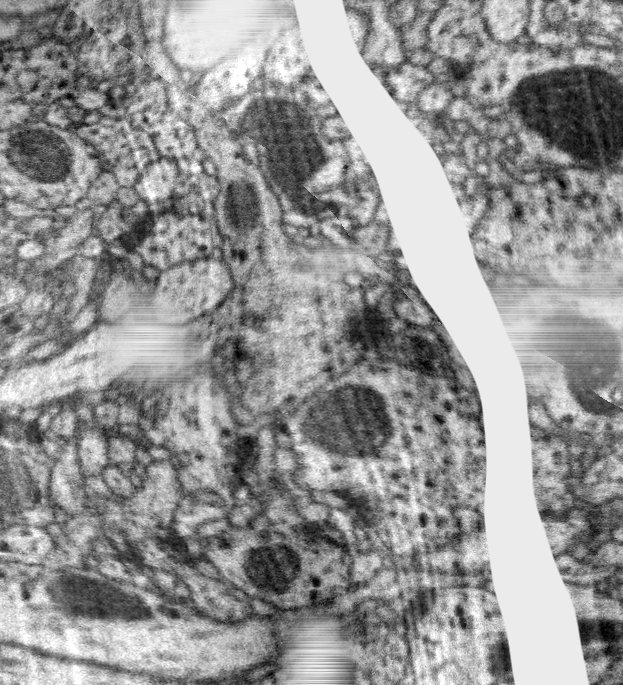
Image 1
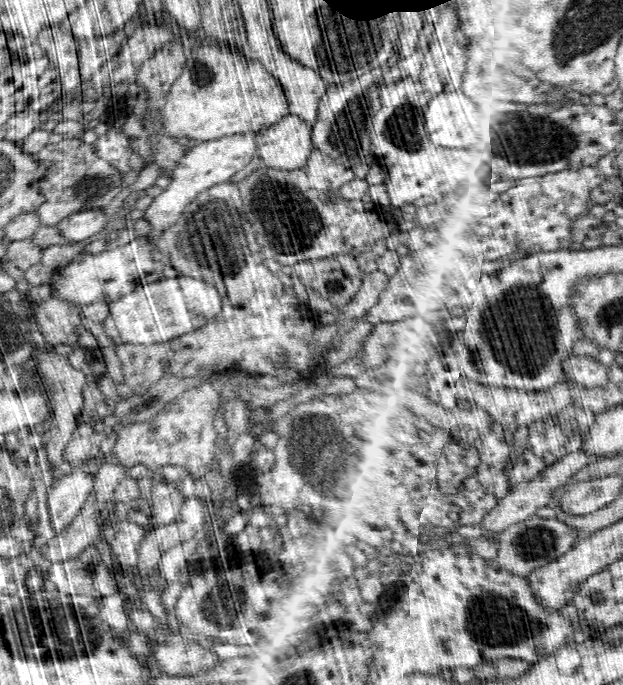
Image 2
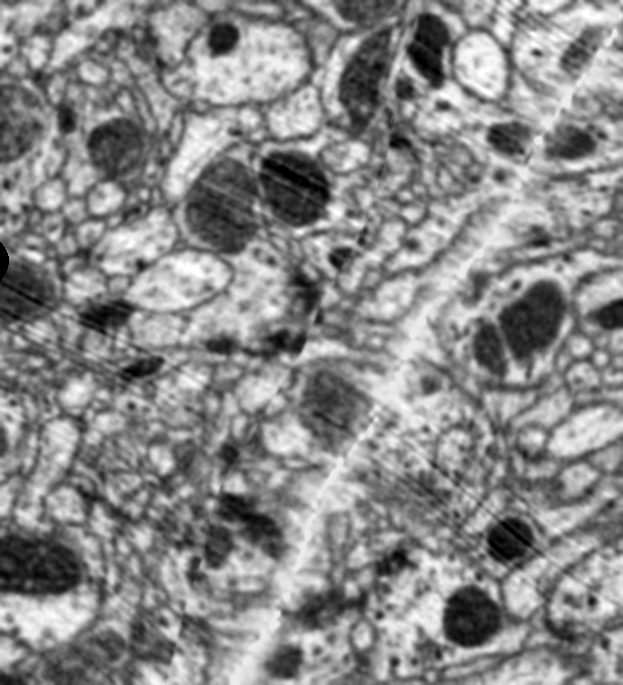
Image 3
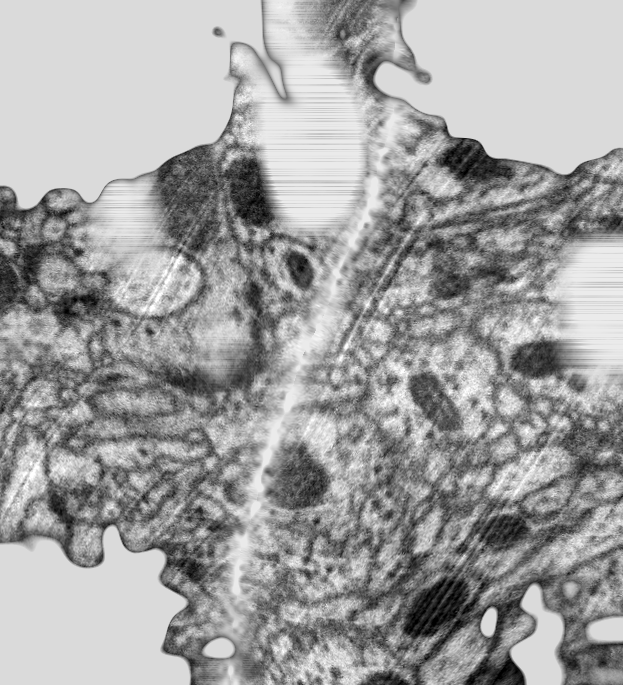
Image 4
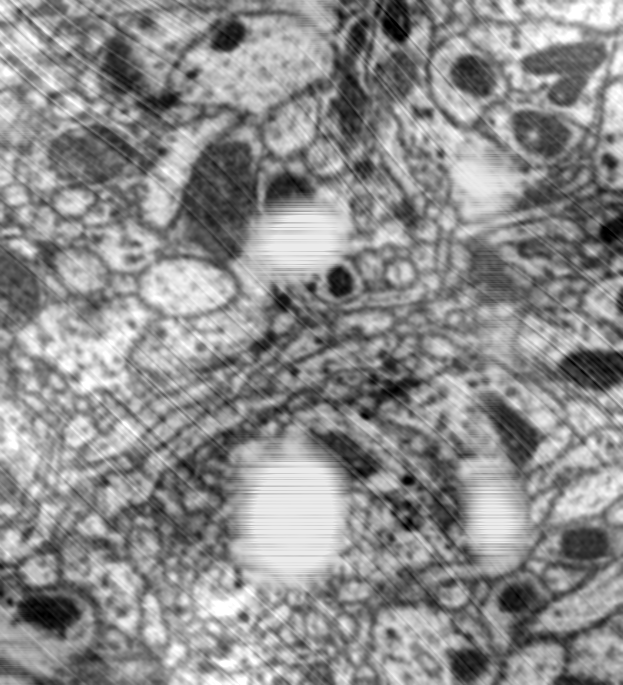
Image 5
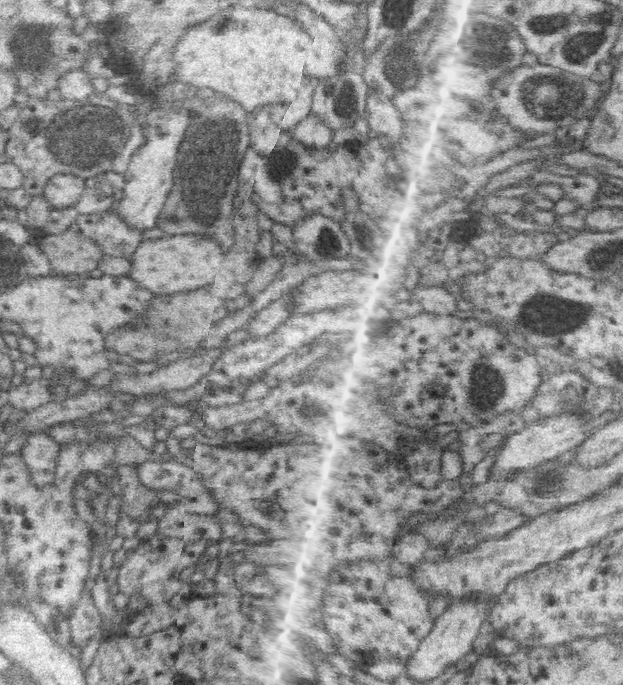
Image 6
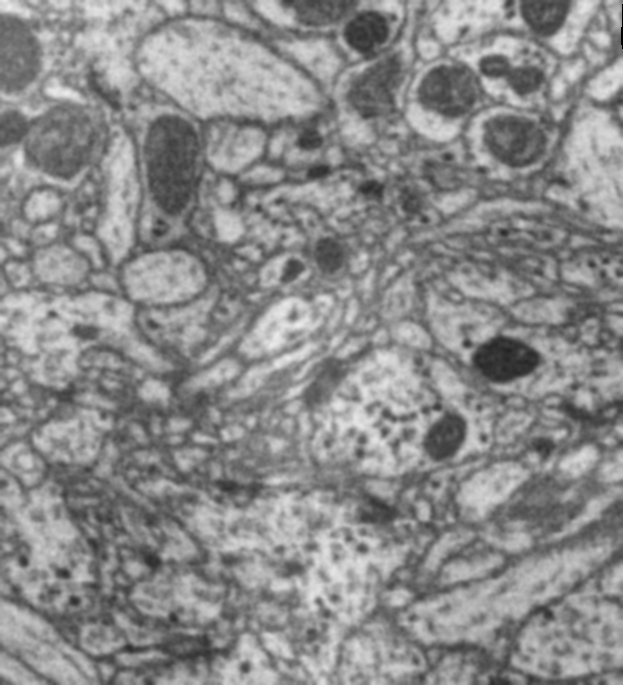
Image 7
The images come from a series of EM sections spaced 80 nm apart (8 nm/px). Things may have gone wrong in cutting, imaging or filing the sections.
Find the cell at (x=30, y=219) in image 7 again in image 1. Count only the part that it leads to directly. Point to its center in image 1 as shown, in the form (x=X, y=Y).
(x=156, y=185)

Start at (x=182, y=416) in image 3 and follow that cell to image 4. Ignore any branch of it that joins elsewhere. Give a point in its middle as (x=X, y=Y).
(x=128, y=403)

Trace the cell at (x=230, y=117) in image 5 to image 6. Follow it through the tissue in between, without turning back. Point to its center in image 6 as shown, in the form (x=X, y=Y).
(x=150, y=181)

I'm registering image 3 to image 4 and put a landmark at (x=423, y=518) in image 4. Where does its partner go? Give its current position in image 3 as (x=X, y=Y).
(x=488, y=464)

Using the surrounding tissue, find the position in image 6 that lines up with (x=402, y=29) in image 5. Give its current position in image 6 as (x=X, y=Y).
(x=404, y=25)

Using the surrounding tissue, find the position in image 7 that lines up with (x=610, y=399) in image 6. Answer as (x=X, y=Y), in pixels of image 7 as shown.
(x=562, y=434)

